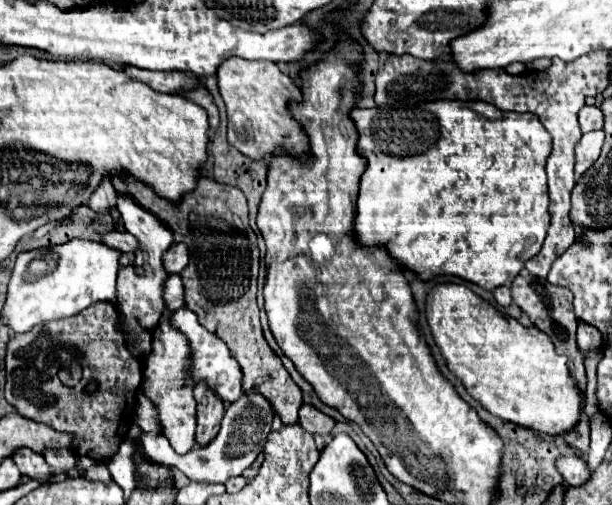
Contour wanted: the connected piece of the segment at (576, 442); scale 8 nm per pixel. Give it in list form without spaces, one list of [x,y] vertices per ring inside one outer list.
[[[581,404],[581,420],[577,422],[577,428],[573,428],[573,432],[565,432],[563,438],[567,444],[583,452],[583,456],[589,452],[589,420],[585,414],[585,404]]]

